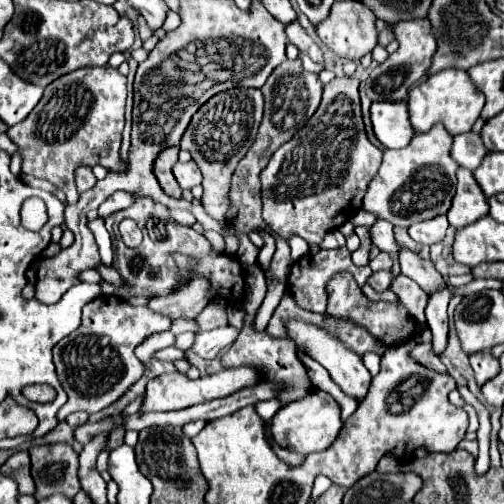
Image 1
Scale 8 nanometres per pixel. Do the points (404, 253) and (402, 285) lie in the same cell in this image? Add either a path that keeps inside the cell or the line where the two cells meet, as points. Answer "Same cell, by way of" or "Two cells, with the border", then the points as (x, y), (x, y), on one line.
Two cells, with the border (402, 274), (412, 278), (428, 293)

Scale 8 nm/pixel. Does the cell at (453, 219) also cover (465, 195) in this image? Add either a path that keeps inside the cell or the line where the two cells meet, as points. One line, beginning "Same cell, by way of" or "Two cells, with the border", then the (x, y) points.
Same cell, by way of (457, 207)

